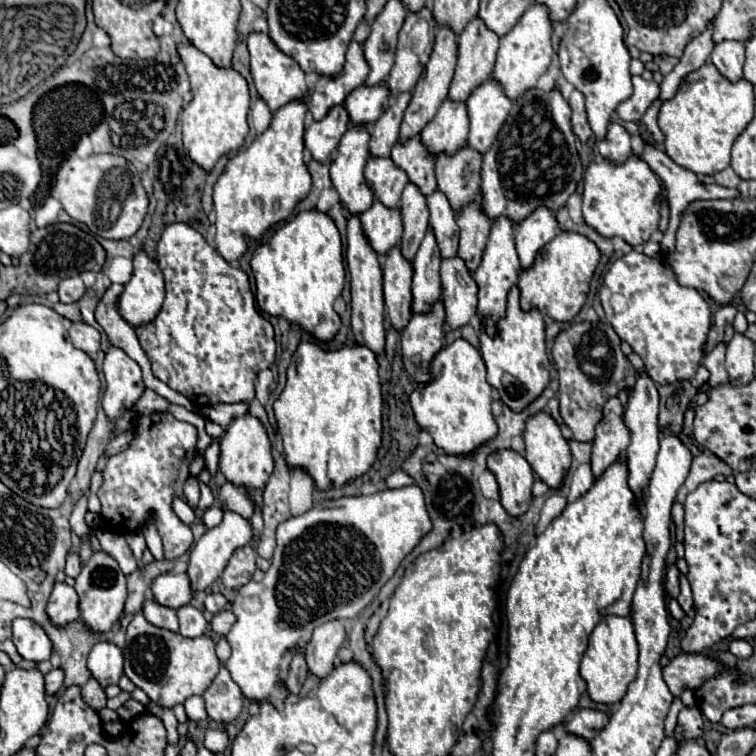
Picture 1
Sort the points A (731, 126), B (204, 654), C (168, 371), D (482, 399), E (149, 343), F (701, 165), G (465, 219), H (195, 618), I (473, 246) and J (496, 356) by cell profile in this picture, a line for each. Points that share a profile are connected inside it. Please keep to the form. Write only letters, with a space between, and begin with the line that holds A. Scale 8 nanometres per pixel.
A F
B
C E
D
G I
H
J

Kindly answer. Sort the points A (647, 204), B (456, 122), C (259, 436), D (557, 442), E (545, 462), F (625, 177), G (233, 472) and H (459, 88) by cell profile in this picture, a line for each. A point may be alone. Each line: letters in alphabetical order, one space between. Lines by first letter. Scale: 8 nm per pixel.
A F
B
C G
D E
H

